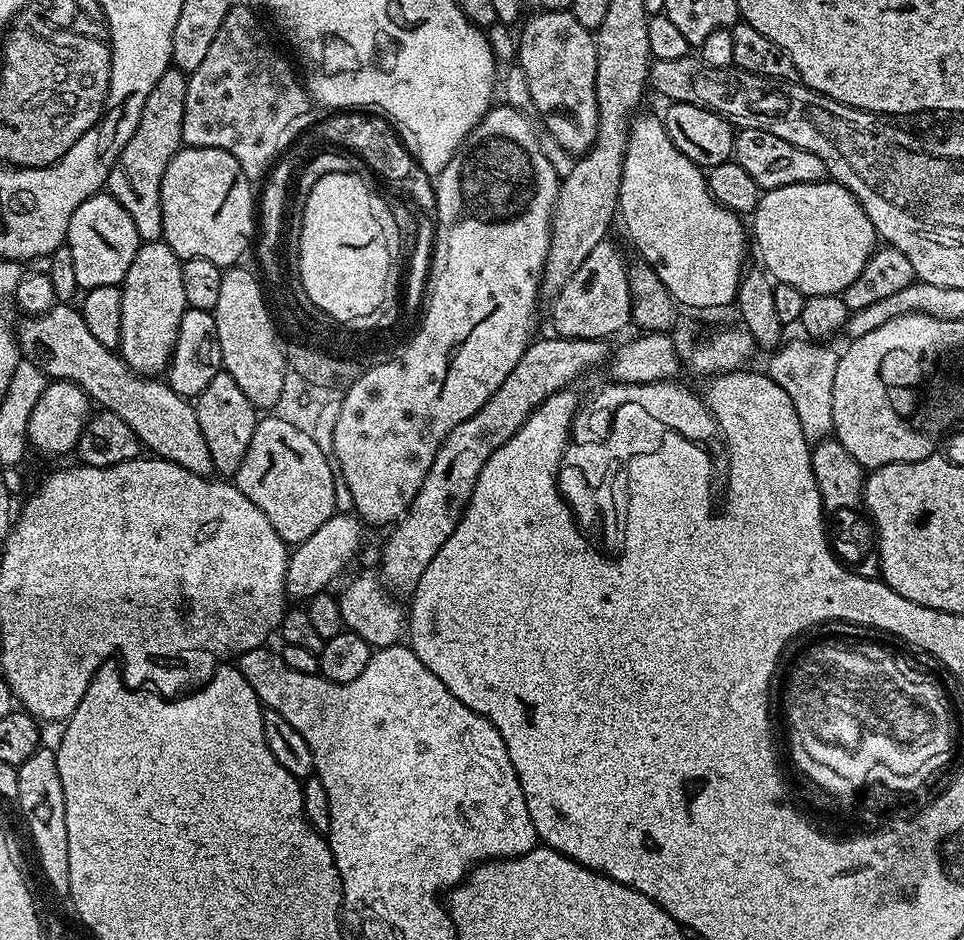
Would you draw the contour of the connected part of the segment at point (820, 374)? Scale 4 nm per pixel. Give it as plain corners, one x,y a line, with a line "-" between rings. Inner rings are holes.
798,338
790,341
787,339
781,348
771,355
773,357
768,362
766,374
790,396
802,424
802,432
808,440
819,442
832,432
833,386
840,357
836,350
818,345
821,343

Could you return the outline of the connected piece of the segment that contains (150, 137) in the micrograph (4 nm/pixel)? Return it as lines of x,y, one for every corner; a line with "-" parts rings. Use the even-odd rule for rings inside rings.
170,66
164,71
162,78
158,78
154,90
150,90
150,98
146,98
146,106
142,106
142,118
138,118
138,126
130,142
122,146
108,175
106,185
108,195
113,196
120,203
122,210
126,210
126,214
130,214
130,218
134,221
134,230
138,230
141,241
144,242
161,239
164,235
162,230
162,174
166,174
166,166
170,166
170,158
174,158
174,154
182,147
182,118
186,114
187,89
188,76
179,68

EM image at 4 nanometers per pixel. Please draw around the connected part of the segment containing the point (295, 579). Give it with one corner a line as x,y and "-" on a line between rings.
334,514
322,522
322,526
318,526
318,530
306,538
306,542
291,549
284,579
285,593
291,599
293,596
296,602
308,602
323,593
329,587
327,584
355,558
360,548
360,539
364,536
363,530
361,521
352,514

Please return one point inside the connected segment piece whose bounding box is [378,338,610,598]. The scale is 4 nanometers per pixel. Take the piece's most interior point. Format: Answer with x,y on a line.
547,366

